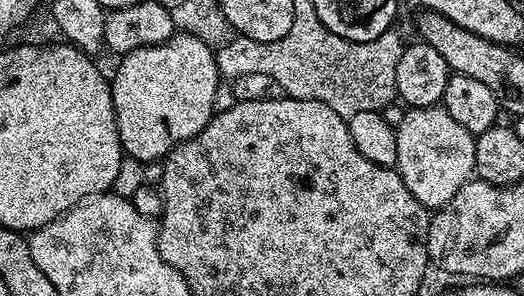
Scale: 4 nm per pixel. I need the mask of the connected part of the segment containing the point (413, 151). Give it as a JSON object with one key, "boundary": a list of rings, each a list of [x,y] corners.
{"boundary":[[[442,105],[410,107],[404,112],[404,117],[396,125],[398,159],[395,168],[420,203],[429,209],[440,208],[471,180],[475,172],[475,134],[455,122]]]}

